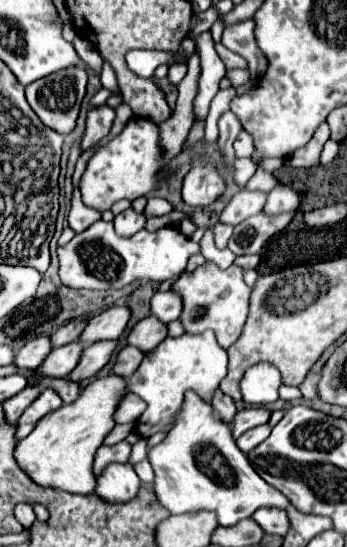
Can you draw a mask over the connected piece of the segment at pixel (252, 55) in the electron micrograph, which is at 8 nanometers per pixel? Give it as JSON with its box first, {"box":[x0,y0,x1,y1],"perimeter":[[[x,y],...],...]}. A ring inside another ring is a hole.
{"box":[222,19,268,81],"perimeter":[[[252,19],[226,27],[222,43],[224,43],[226,49],[242,55],[248,61],[248,71],[250,71],[254,81],[260,75],[264,75],[268,63],[266,63],[266,57],[262,55],[262,51],[258,49],[258,45],[256,45],[256,39],[254,39],[254,21]]]}

